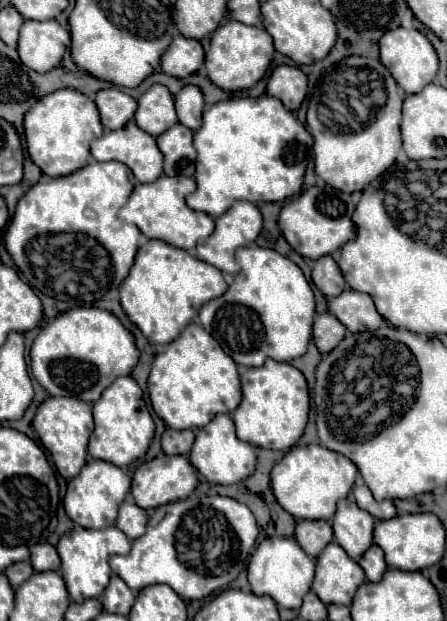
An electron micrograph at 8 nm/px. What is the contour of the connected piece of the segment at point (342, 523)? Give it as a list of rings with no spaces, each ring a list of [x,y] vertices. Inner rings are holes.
[[[352,499],[338,501],[338,509],[332,521],[334,541],[352,561],[360,561],[364,551],[372,545],[372,525],[374,517],[364,513]]]

